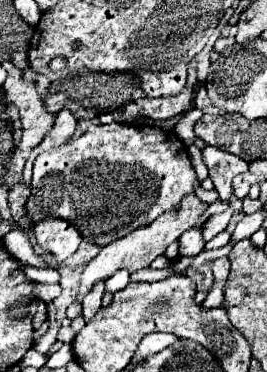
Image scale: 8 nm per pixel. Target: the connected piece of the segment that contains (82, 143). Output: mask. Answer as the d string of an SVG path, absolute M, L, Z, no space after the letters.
M110 122L88 126L80 138L42 152L34 162L30 188L32 194L28 198L26 212L32 224L48 216L64 218L80 230L84 240L106 246L140 226L148 226L160 214L176 208L186 194L194 192L196 172L192 168L186 146L182 146L174 132L164 132L156 126L126 126Z

